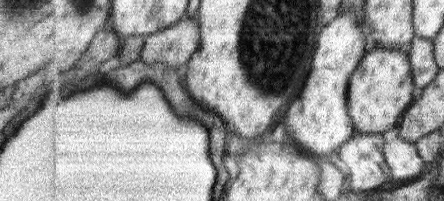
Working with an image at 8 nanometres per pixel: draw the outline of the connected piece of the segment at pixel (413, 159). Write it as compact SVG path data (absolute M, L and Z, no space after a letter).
M391 134L385 152L395 179L416 178L428 172L428 161L422 157L417 142L410 142L400 135Z

